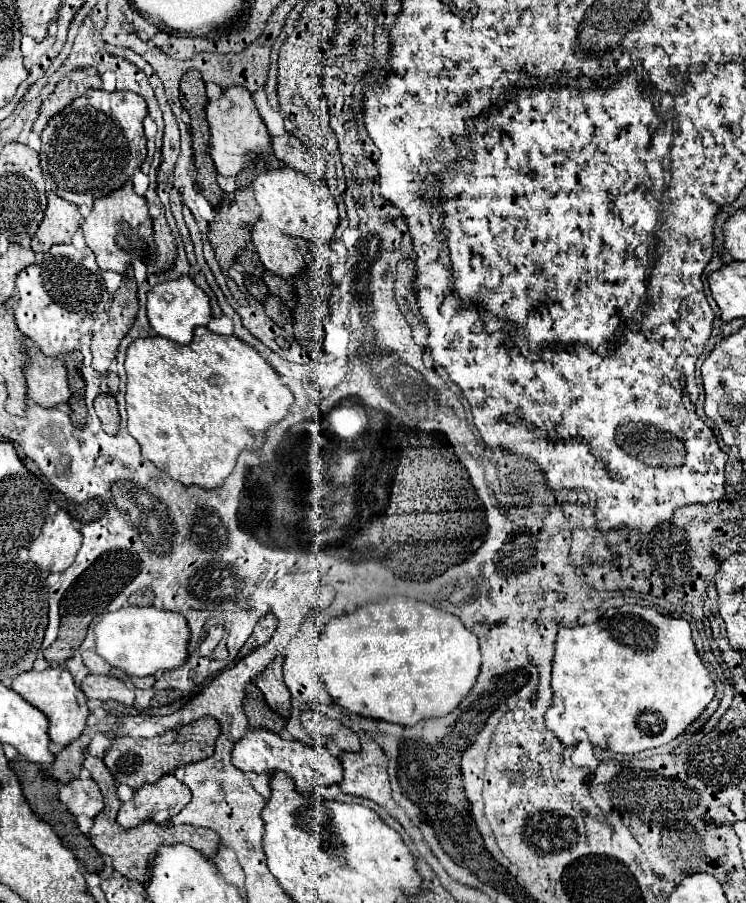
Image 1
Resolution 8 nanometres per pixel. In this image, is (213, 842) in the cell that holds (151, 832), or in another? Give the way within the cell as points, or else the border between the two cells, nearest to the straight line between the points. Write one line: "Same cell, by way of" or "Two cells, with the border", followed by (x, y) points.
Same cell, by way of (182, 838)

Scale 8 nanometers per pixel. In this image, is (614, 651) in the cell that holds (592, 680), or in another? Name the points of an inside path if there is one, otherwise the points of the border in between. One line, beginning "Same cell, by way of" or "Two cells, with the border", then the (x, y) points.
Same cell, by way of (602, 665)

